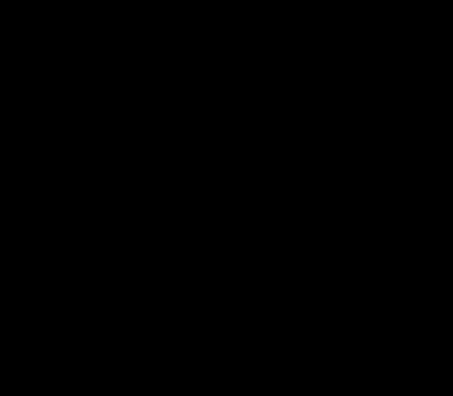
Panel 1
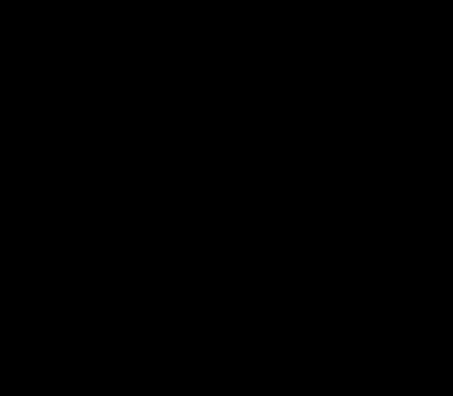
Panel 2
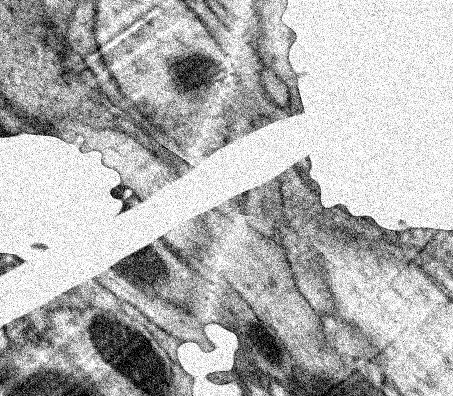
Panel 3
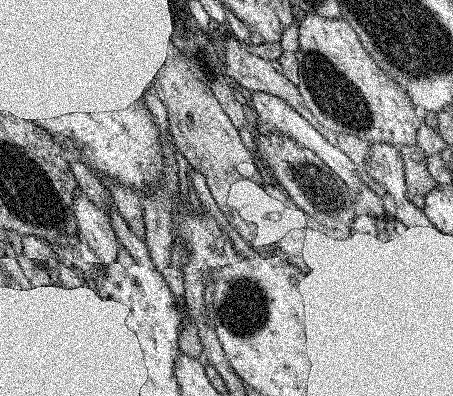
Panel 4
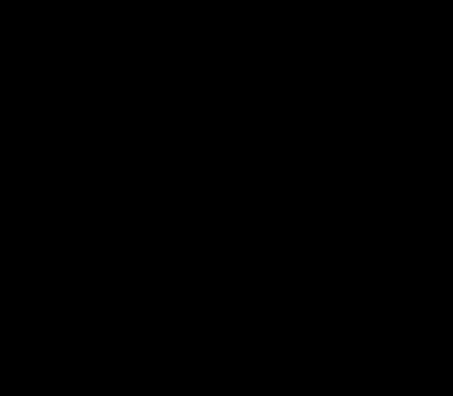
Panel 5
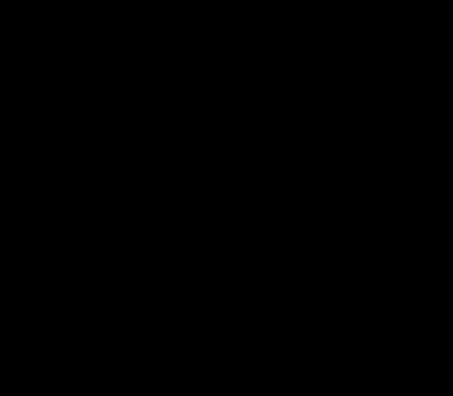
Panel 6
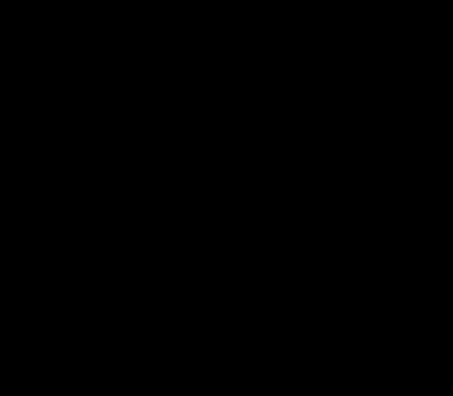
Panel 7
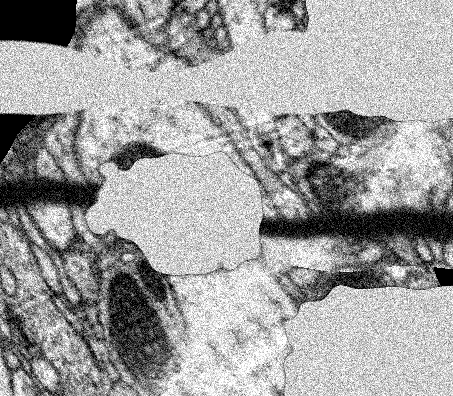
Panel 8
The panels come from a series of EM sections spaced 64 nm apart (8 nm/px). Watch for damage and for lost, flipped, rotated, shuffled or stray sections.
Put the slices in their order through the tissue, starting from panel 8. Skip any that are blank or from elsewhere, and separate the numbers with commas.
8, 4, 3

